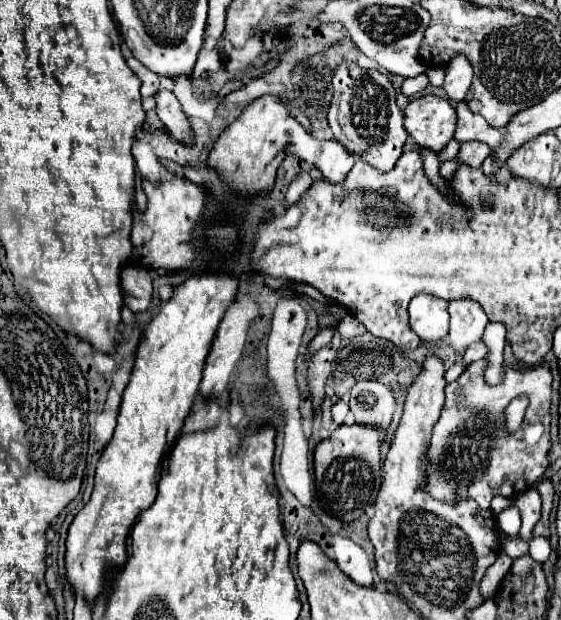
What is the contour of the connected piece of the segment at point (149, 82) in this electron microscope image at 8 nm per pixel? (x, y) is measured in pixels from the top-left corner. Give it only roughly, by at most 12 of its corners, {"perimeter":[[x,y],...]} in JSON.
{"perimeter":[[134,56],[126,62],[142,82],[142,96],[154,98],[160,78]]}

